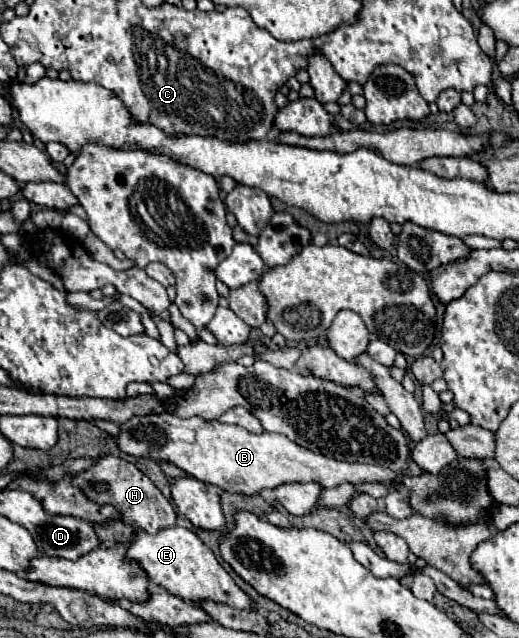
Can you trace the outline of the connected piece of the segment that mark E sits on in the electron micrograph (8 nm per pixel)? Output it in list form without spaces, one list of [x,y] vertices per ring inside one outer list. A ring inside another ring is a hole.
[[[163,527],[159,533],[149,535],[137,531],[127,549],[125,561],[135,561],[147,573],[149,581],[167,589],[169,593],[181,597],[183,601],[211,599],[217,603],[227,603],[235,609],[251,609],[251,597],[245,595],[233,581],[233,577],[217,563],[211,549],[185,527]]]

